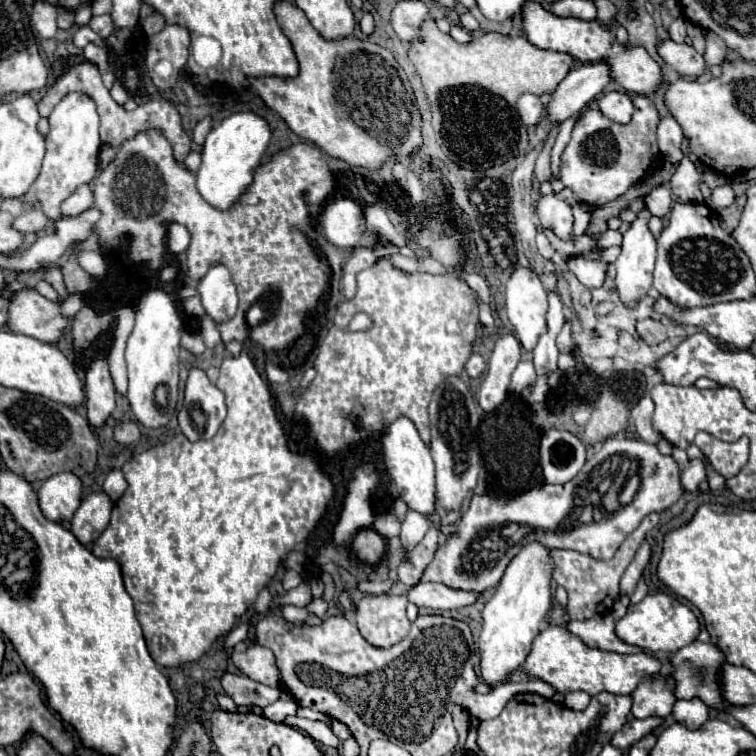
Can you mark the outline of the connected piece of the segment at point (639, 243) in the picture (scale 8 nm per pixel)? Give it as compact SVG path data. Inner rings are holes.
M644 208L638 214L638 220L634 220L632 228L624 234L622 254L614 262L614 268L616 268L616 276L614 276L616 292L618 292L620 300L622 300L622 304L628 306L628 308L636 308L640 304L640 300L648 294L650 286L652 286L652 270L654 270L654 258L656 258L656 238L648 230L650 216L652 214L648 212L648 208Z

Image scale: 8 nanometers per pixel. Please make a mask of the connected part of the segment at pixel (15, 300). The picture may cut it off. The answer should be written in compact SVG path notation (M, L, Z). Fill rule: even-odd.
M22 288L12 294L6 326L24 336L42 342L58 342L68 320L60 314L60 304L46 300L34 288Z

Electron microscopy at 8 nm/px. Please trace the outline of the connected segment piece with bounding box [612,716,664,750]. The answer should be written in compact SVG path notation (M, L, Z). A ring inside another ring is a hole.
M650 716L650 718L644 718L644 720L632 720L632 722L626 722L626 726L622 726L622 730L618 734L614 734L612 738L612 744L626 750L630 748L632 744L636 744L640 738L648 736L650 732L654 732L658 726L662 726L664 718L660 716Z

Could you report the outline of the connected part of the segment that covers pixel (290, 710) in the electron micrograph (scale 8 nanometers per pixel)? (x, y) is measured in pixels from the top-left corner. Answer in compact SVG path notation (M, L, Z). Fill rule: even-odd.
M278 700L278 702L262 708L262 716L266 716L266 718L272 720L272 722L282 722L282 718L296 714L296 702L288 702L288 708L282 708L282 704L284 704L284 702Z

